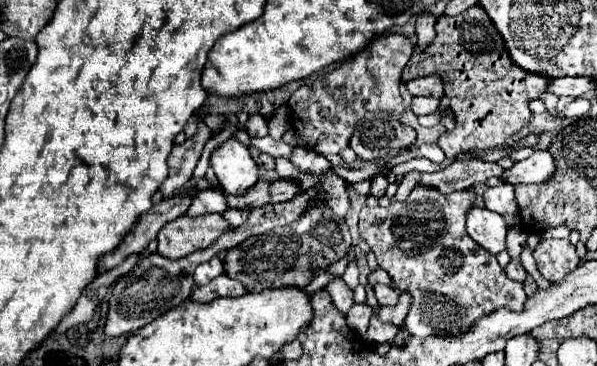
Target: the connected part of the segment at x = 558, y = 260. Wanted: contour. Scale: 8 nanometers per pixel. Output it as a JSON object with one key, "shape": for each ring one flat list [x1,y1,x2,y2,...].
{"shape":[[542,239,534,249,536,267,544,279,562,279,568,271,574,271,580,263,570,239]]}

